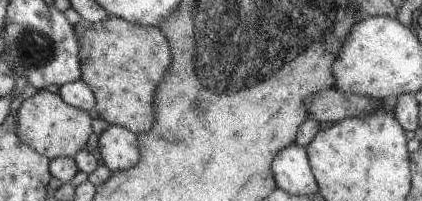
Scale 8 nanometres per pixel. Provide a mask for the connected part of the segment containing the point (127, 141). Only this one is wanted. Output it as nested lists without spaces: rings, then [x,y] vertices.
[[[109,125],[100,133],[97,152],[101,157],[100,164],[111,172],[125,170],[139,160],[135,134],[117,125]]]

